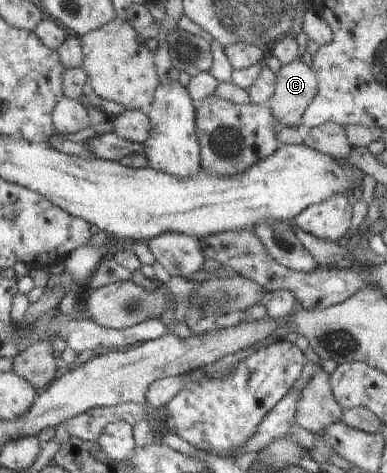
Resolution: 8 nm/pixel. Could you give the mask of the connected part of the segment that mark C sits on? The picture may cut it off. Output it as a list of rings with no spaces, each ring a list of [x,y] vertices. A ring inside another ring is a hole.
[[[298,59],[281,65],[275,74],[275,91],[266,107],[271,115],[289,128],[300,127],[304,109],[317,93],[317,78],[314,69]]]

